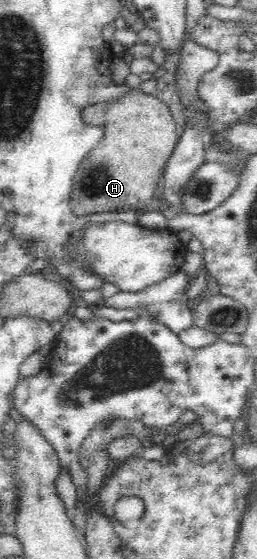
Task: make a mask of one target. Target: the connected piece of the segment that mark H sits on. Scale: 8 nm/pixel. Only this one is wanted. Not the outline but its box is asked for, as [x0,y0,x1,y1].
[70,88,179,218]

